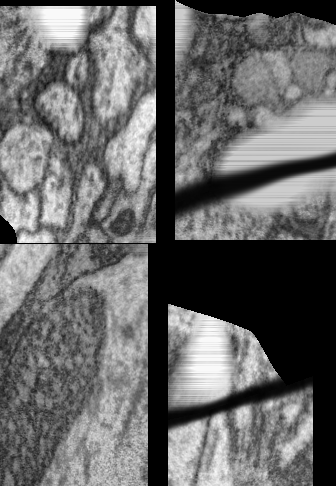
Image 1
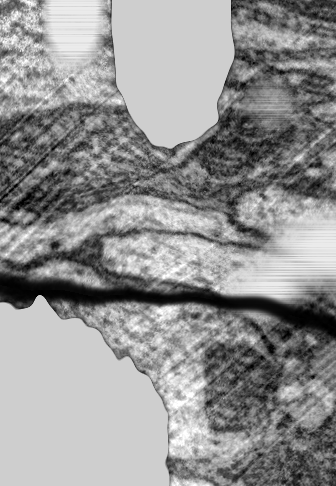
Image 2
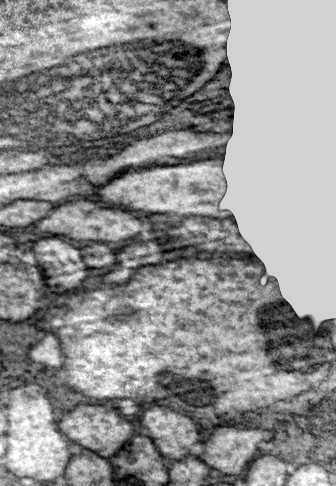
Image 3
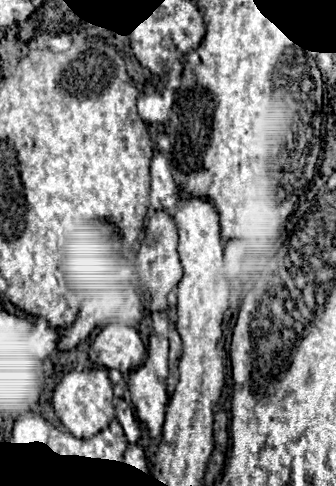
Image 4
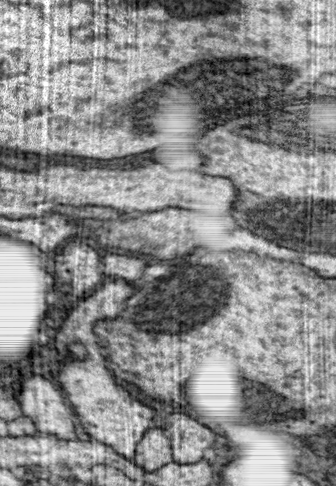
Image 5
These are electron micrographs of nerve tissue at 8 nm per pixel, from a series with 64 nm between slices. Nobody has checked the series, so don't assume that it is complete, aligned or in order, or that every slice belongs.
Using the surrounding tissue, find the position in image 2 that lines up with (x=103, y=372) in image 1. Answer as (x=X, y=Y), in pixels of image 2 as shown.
(x=95, y=100)

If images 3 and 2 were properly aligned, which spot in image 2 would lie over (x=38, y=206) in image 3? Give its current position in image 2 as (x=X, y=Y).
(x=10, y=264)

